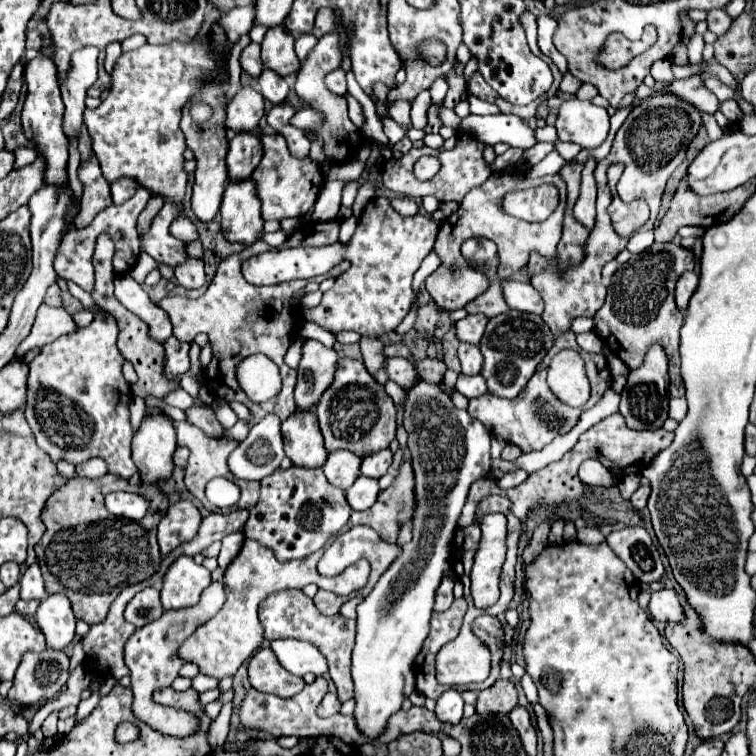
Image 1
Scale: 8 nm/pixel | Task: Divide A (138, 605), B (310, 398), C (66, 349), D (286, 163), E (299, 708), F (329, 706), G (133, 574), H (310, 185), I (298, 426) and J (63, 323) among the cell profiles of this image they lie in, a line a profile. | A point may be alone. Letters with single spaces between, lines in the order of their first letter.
A
B
C
D H
E
F
G
I
J

